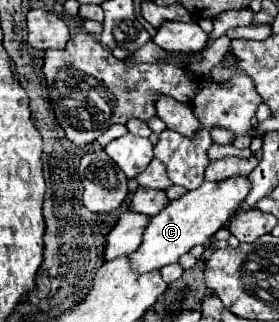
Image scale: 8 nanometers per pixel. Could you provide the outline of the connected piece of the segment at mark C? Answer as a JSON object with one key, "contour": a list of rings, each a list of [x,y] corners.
{"contour":[[[233,177],[223,183],[209,183],[205,181],[199,189],[187,191],[183,197],[169,201],[157,215],[149,219],[149,225],[143,231],[143,243],[137,251],[129,255],[129,263],[135,273],[151,273],[159,271],[165,265],[177,263],[177,259],[185,253],[189,253],[195,245],[205,245],[207,239],[219,231],[231,217],[233,209],[239,207],[239,203],[249,193],[249,183],[245,177]]]}

